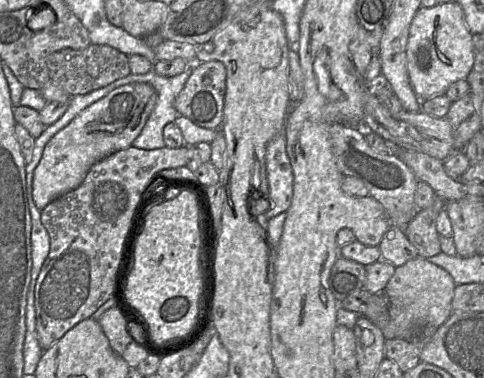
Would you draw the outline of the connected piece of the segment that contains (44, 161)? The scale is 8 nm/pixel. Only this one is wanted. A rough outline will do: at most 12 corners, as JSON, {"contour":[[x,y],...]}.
{"contour":[[120,86],[45,145],[33,173],[41,211],[92,165],[132,146],[157,92]]}

